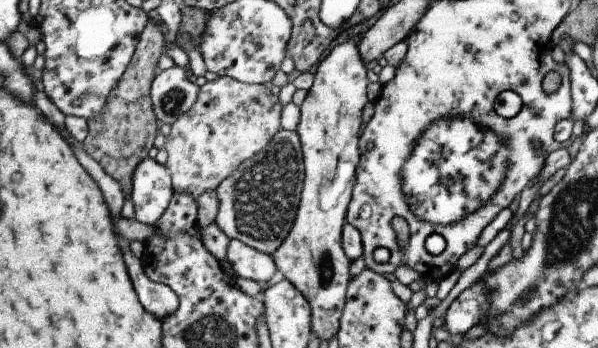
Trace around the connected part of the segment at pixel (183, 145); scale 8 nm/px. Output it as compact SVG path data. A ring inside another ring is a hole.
M218 76L216 79L207 81L203 86L200 86L195 104L171 125L170 134L167 135L165 139L165 150L167 153L165 166L171 175L173 191L189 193L192 199L197 201L198 196L203 191L215 190L218 187L218 184L223 179L226 179L236 168L238 168L243 161L246 161L248 158L251 158L253 155L256 155L258 152L261 152L267 147L268 142L279 132L279 129L281 128L282 108L283 105L280 104L278 96L273 95L268 87L264 86L264 84L245 84L228 76Z

